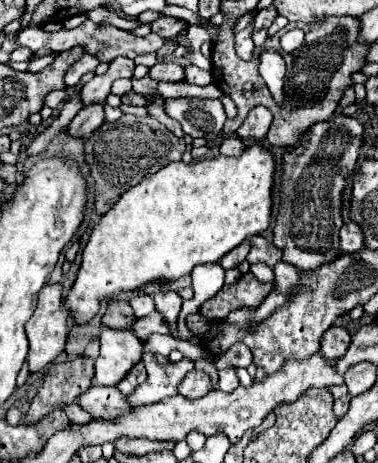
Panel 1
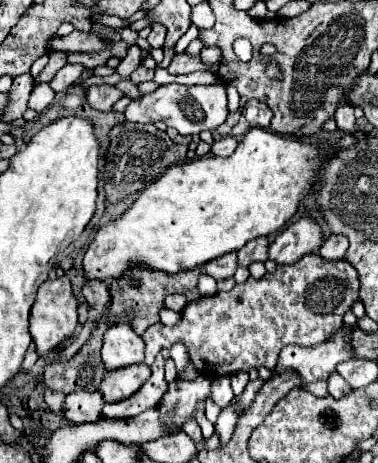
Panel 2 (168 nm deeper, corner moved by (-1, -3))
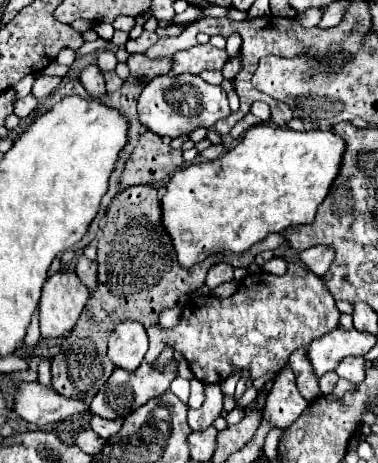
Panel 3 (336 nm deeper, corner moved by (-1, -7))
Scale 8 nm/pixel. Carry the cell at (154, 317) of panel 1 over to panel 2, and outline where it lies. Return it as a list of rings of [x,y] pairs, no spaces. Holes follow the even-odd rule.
[[[306,255],[300,263],[278,265],[274,273],[266,273],[262,279],[250,277],[228,293],[200,297],[188,303],[182,309],[182,321],[174,327],[162,323],[150,325],[142,333],[146,343],[144,363],[152,365],[162,347],[170,349],[172,343],[184,341],[196,371],[210,379],[248,371],[250,367],[268,367],[272,371],[282,347],[314,347],[326,343],[340,331],[344,313],[358,301],[358,289],[358,273],[348,261],[328,261],[320,255]]]

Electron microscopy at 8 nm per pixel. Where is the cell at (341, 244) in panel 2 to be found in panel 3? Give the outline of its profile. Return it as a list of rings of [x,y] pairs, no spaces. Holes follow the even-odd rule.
[[[314,245],[314,247],[308,247],[300,253],[300,261],[306,265],[308,271],[312,271],[314,275],[322,277],[324,271],[328,271],[330,263],[332,263],[332,247],[324,247],[324,245]]]

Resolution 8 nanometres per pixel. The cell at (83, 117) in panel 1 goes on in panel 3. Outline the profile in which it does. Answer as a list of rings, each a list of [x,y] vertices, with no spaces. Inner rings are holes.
[[[88,65],[82,73],[80,73],[80,81],[84,85],[84,89],[92,95],[92,97],[102,97],[106,93],[104,89],[104,77],[102,71],[98,69],[98,65]]]

